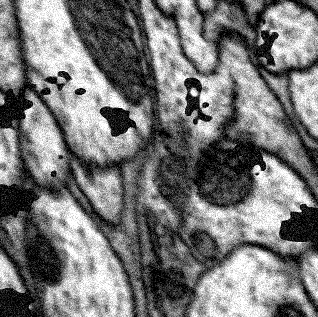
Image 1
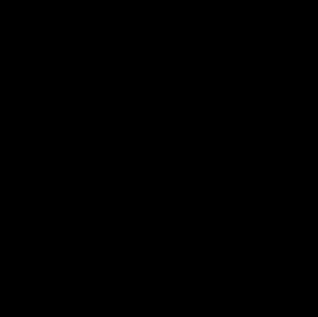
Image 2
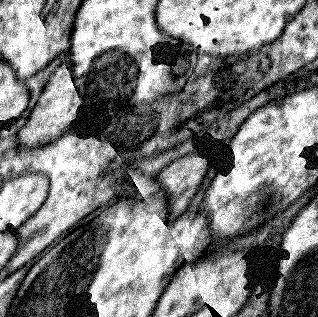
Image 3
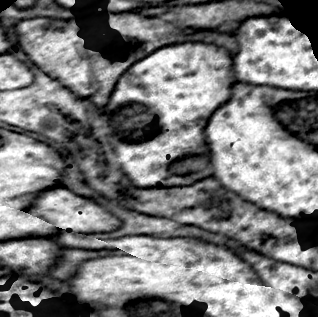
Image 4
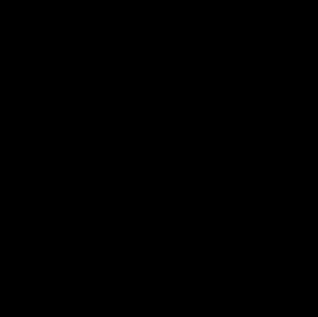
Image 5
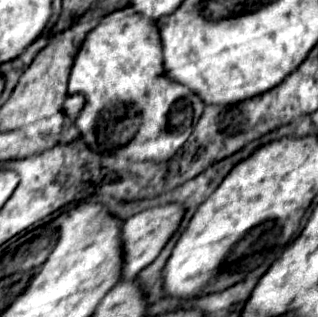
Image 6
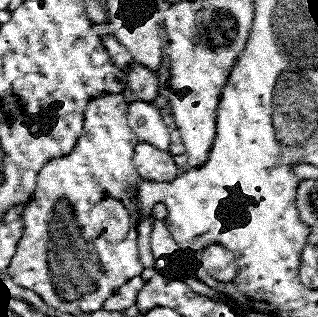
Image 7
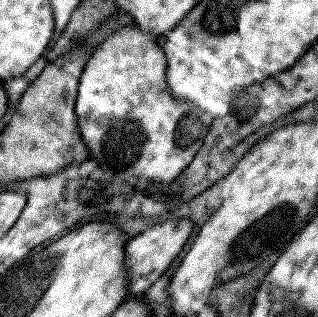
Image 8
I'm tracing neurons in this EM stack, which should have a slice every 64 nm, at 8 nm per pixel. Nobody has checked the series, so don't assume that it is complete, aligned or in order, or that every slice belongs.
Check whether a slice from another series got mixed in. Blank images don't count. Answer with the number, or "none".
7

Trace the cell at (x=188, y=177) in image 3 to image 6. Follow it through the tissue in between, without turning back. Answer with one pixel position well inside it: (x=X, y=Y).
(x=144, y=238)

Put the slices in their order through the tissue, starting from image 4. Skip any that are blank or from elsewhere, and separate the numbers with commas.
4, 8, 6, 1, 3

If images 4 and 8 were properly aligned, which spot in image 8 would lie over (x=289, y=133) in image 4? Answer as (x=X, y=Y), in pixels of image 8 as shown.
(x=226, y=35)

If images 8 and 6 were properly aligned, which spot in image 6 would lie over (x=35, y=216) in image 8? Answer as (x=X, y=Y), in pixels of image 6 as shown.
(x=23, y=200)

